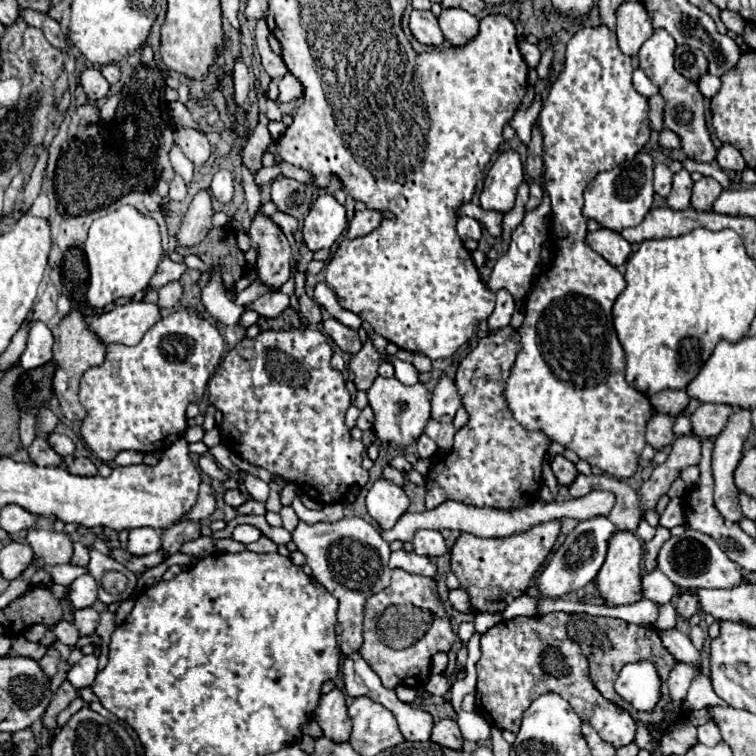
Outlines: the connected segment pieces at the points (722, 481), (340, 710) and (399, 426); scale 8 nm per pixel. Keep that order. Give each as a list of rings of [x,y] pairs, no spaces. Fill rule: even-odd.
[[[736,409],[730,417],[726,427],[722,429],[722,433],[714,439],[714,451],[712,451],[712,475],[714,475],[714,503],[716,509],[720,511],[720,515],[724,519],[742,519],[742,511],[740,511],[740,501],[738,501],[738,487],[734,485],[734,469],[738,467],[740,459],[742,459],[742,451],[744,451],[744,443],[748,439],[748,433],[752,429],[752,421],[750,421],[750,411],[748,409]]]
[[[338,689],[326,693],[316,711],[314,711],[314,721],[322,727],[324,737],[332,739],[334,743],[344,743],[350,737],[352,725],[348,719],[348,711],[346,711],[346,695]]]
[[[378,377],[368,389],[368,403],[374,411],[372,431],[376,439],[394,445],[396,449],[406,449],[408,445],[412,445],[424,433],[424,427],[430,419],[430,395],[422,383],[406,387],[398,379]]]

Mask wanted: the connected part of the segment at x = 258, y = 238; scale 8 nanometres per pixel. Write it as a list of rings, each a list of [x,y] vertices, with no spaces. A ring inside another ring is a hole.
[[[258,213],[250,227],[252,247],[256,249],[256,273],[258,279],[272,291],[280,289],[290,279],[292,249],[284,233],[270,221],[270,217]]]

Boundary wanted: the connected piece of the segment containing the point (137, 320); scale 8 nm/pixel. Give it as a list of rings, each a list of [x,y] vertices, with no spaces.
[[[132,301],[94,317],[88,327],[104,343],[136,345],[144,333],[160,319],[160,307],[154,303]]]

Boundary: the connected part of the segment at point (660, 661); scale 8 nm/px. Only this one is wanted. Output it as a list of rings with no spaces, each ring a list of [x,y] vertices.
[[[572,613],[566,629],[568,629],[568,637],[580,645],[580,649],[588,659],[594,687],[610,701],[612,701],[612,693],[608,691],[612,691],[616,675],[624,665],[634,661],[650,661],[656,665],[660,677],[666,677],[668,669],[672,669],[678,663],[662,645],[654,627],[640,627],[612,617],[592,617],[588,613]]]

